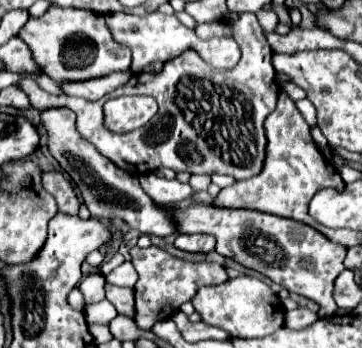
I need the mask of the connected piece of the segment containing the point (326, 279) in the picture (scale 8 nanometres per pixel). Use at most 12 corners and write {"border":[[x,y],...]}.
{"border":[[182,200],[178,232],[336,314],[346,248],[304,222]]}

